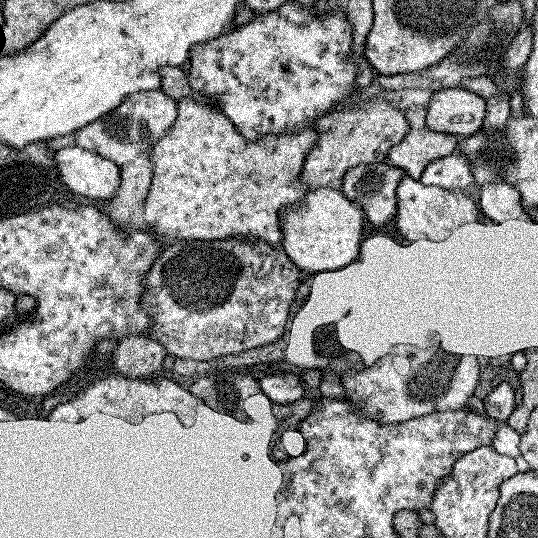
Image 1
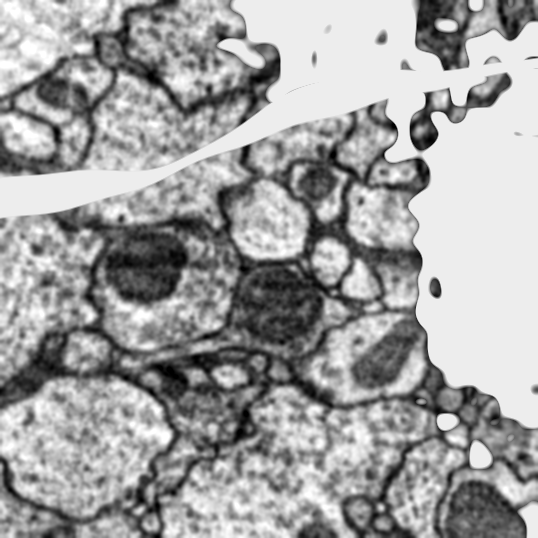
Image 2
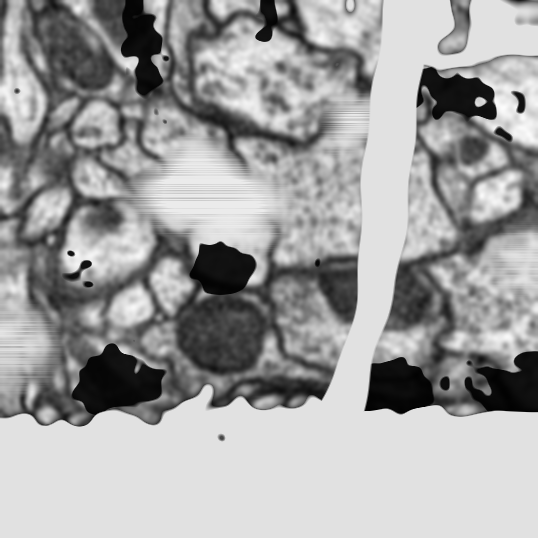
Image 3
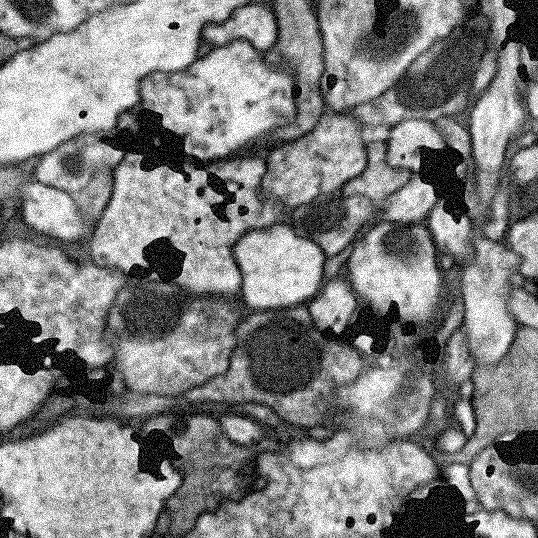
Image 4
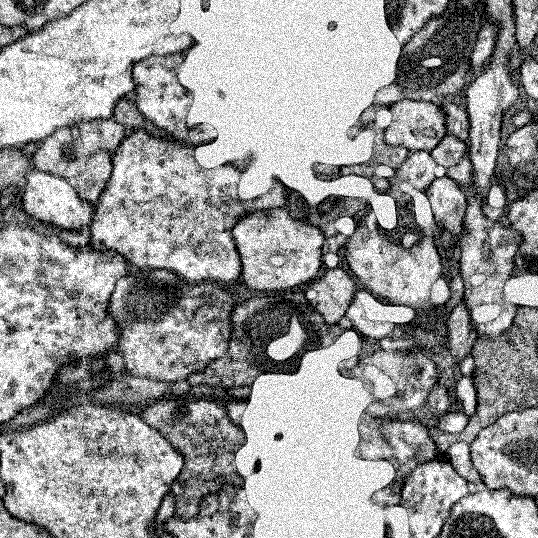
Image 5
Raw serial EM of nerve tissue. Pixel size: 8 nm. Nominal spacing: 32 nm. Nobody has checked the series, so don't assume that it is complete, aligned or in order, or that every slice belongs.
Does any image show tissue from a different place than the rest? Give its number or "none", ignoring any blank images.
none

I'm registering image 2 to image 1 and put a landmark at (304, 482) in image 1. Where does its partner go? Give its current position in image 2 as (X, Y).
(251, 462)

